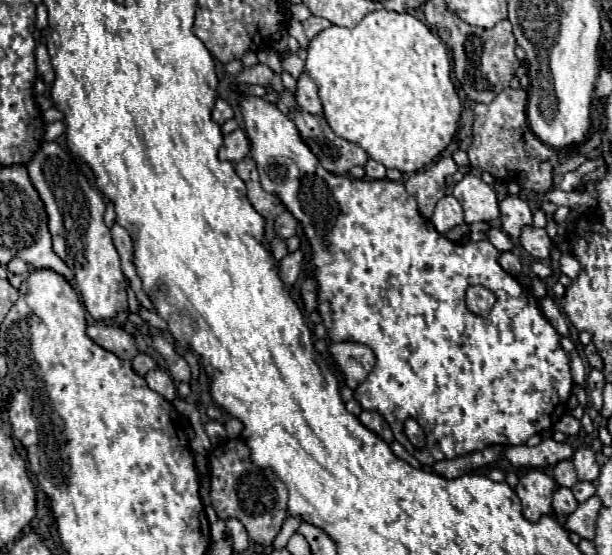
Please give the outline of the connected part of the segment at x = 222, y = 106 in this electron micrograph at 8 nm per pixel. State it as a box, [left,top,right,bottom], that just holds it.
[213,98,235,124]

